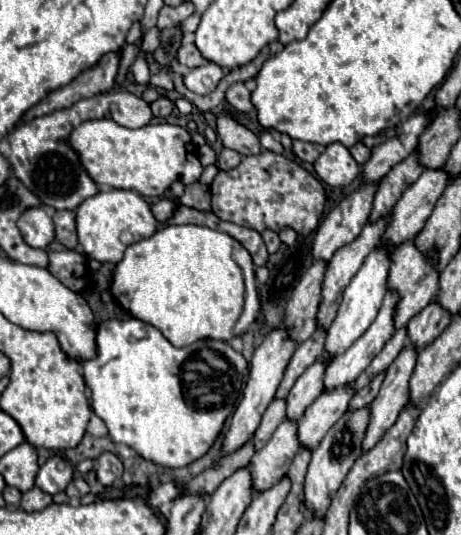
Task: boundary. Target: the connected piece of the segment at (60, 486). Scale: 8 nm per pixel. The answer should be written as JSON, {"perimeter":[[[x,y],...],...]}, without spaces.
{"perimeter":[[[51,456],[41,466],[35,484],[47,494],[57,494],[67,488],[71,478],[73,478],[73,466],[67,460],[63,460],[61,456]]]}

